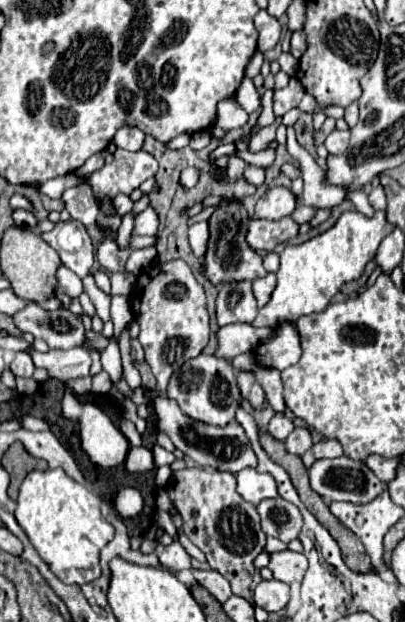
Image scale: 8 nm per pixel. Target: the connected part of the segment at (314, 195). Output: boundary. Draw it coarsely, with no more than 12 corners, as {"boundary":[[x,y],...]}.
{"boundary":[[287,127],[287,151],[303,171],[303,205],[335,207],[347,191],[323,183],[323,169]]}

